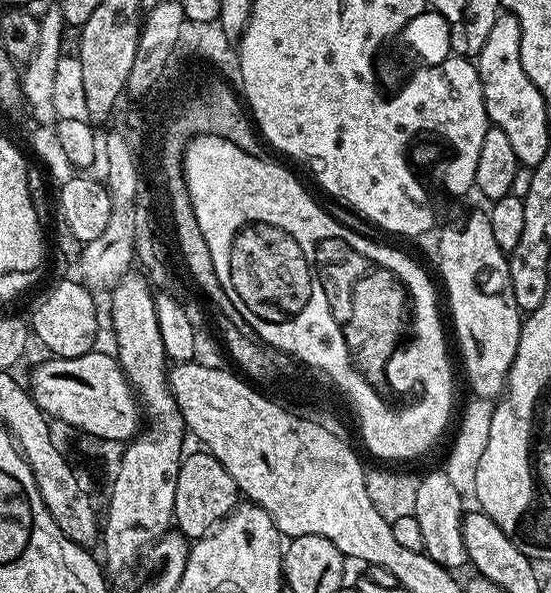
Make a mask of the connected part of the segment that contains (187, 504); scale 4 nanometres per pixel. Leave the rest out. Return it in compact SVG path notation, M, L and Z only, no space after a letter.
M204 449L181 458L175 489L173 522L177 530L191 540L199 540L216 527L239 504L240 492L233 476L222 463L214 459L212 453Z

